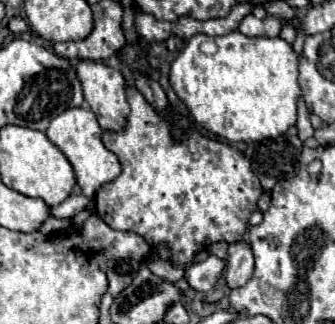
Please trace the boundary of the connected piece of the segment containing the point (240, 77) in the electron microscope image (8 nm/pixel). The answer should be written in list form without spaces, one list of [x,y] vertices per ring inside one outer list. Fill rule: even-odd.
[[[238,30],[226,36],[196,34],[174,58],[170,66],[170,84],[176,96],[186,104],[194,122],[228,142],[266,140],[284,134],[296,124],[296,100],[300,96],[298,56],[282,38],[246,38]]]

